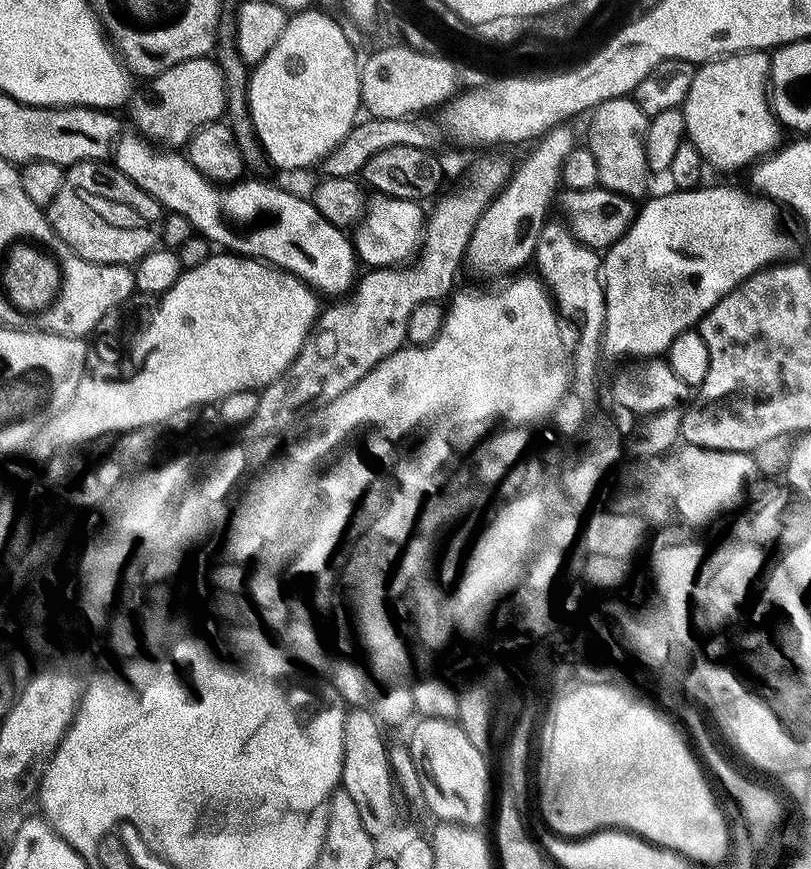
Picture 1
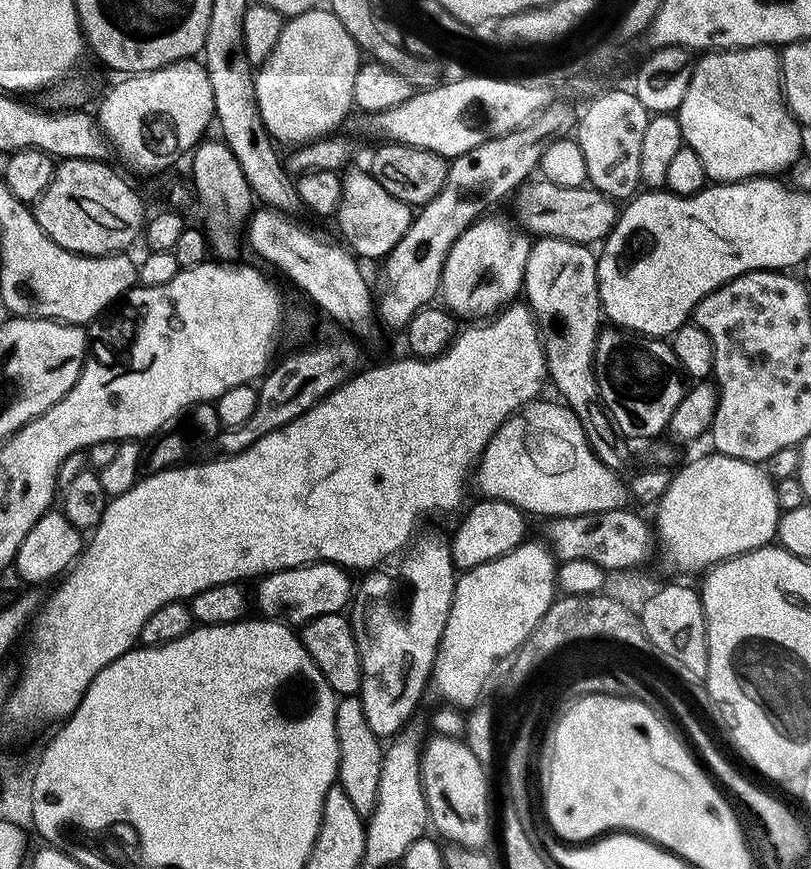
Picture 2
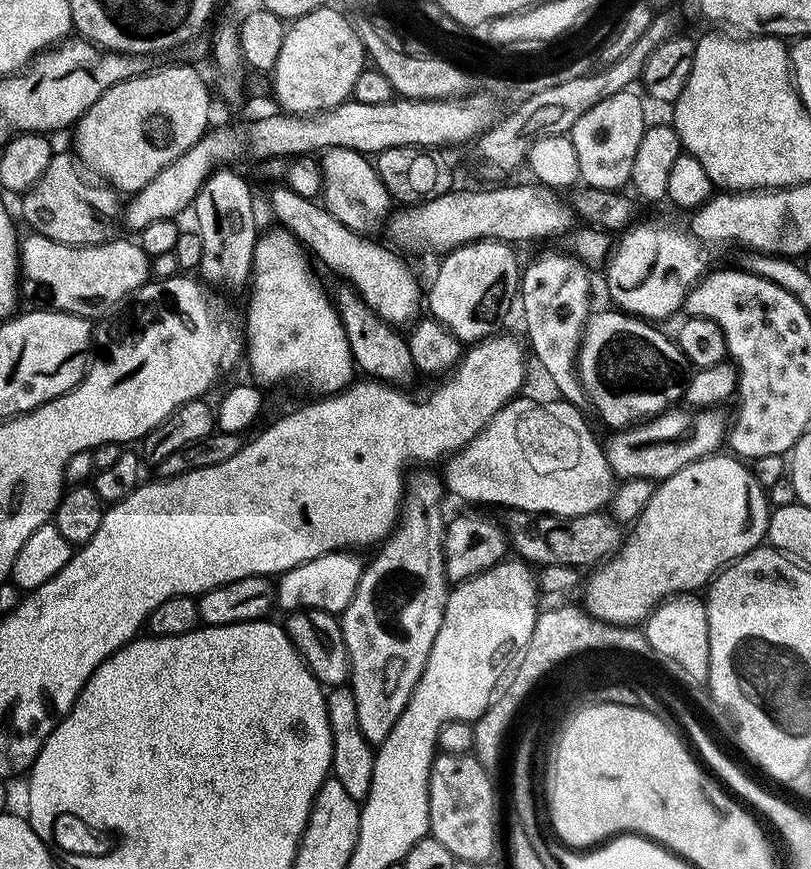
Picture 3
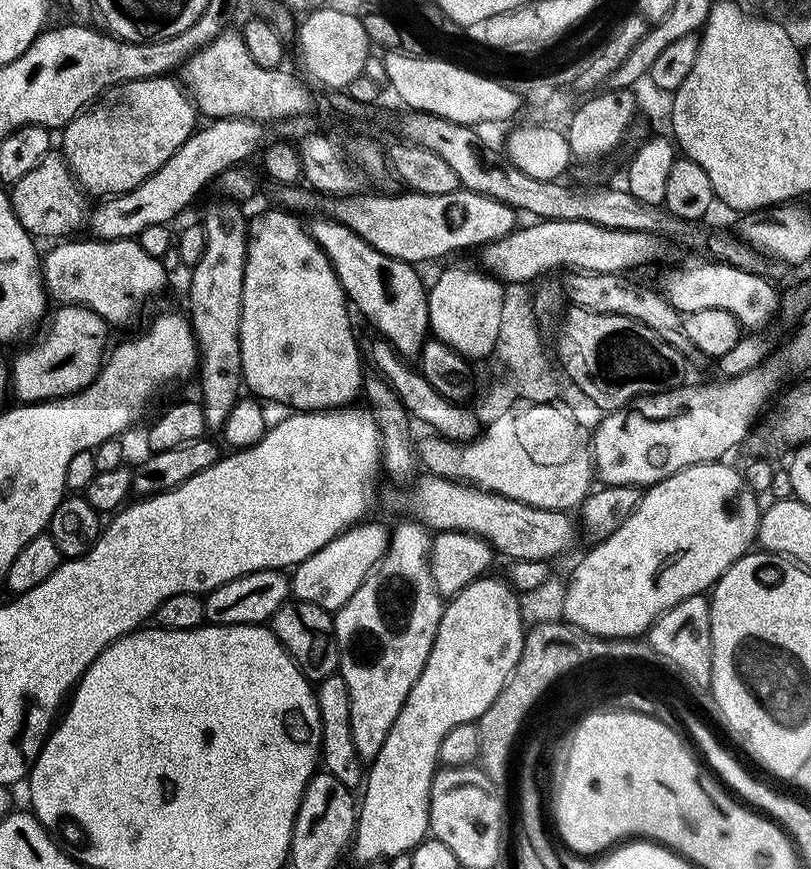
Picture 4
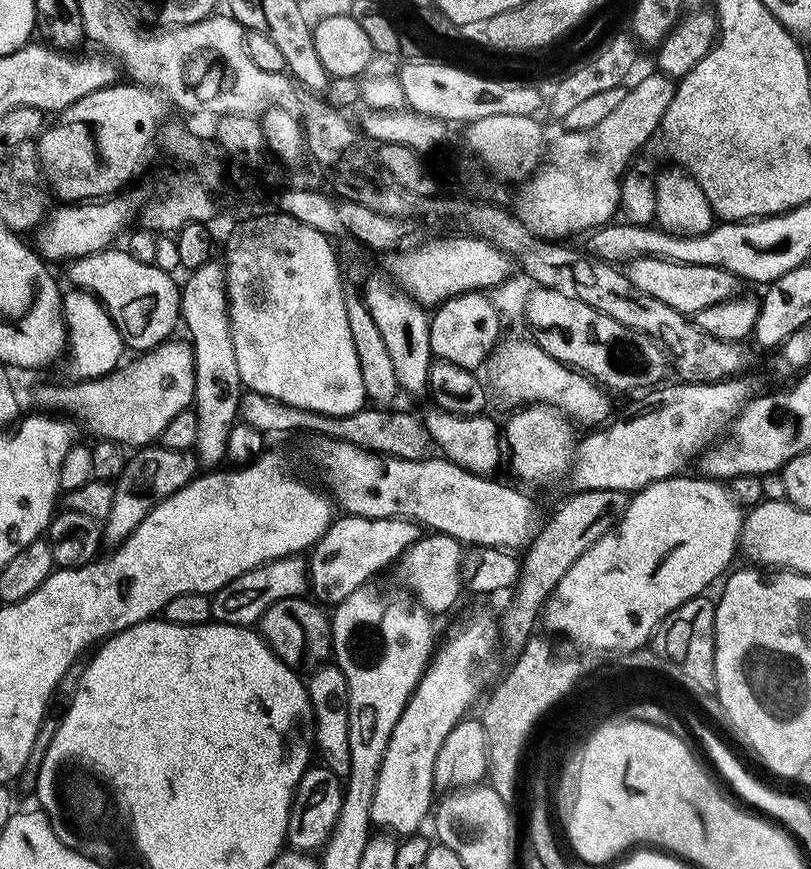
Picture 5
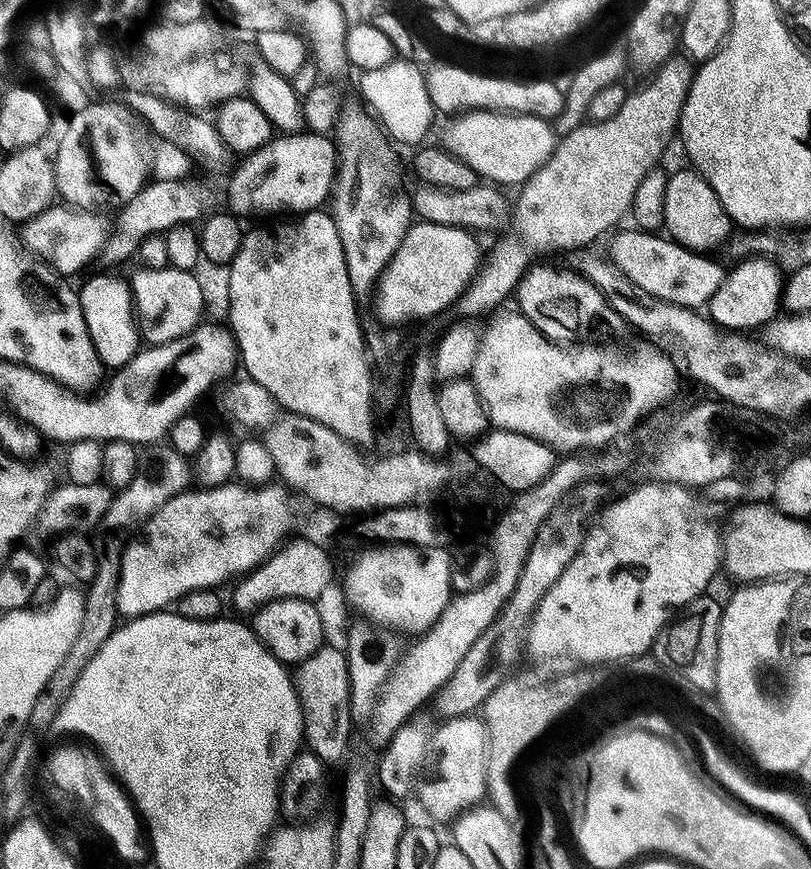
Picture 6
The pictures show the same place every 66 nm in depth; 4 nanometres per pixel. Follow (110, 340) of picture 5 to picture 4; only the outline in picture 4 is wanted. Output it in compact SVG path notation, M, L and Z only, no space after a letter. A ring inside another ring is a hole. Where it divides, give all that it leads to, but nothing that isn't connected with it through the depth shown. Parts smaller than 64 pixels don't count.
M65 304L57 307L57 309L57 312L52 316L52 321L50 321L51 316L47 321L47 324L49 323L48 329L46 329L33 344L26 345L25 348L13 358L12 362L10 361L10 392L13 392L13 394L17 396L15 398L17 401L26 404L34 404L41 400L55 400L61 396L70 396L77 392L82 392L93 380L95 380L96 375L100 373L100 369L106 359L106 347L104 348L104 343L108 340L108 331L110 331L109 325L99 316L99 314L97 314L97 312L89 308L83 308L80 304Z

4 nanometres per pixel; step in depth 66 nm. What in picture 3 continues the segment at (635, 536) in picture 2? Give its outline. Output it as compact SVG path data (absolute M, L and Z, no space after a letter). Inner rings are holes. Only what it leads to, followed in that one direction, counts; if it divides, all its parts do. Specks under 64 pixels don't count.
M601 510L588 514L582 514L581 516L570 517L564 519L560 516L549 516L549 515L532 515L529 512L517 511L515 514L509 515L509 520L506 520L506 531L510 537L511 547L514 549L515 555L519 559L527 562L532 566L543 566L545 564L570 564L573 566L581 566L580 564L592 564L591 566L599 565L601 562L617 555L618 549L622 544L622 536L620 540L620 532L622 532L621 525L617 524L615 519L607 511Z

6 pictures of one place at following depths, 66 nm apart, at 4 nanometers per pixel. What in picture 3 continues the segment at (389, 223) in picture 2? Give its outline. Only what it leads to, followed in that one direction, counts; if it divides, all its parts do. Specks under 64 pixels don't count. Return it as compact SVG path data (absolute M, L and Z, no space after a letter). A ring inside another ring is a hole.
M326 148L318 163L323 176L322 203L342 226L350 226L350 230L361 234L376 234L372 232L385 227L394 201L382 178L378 178L375 163L365 153L349 148Z

